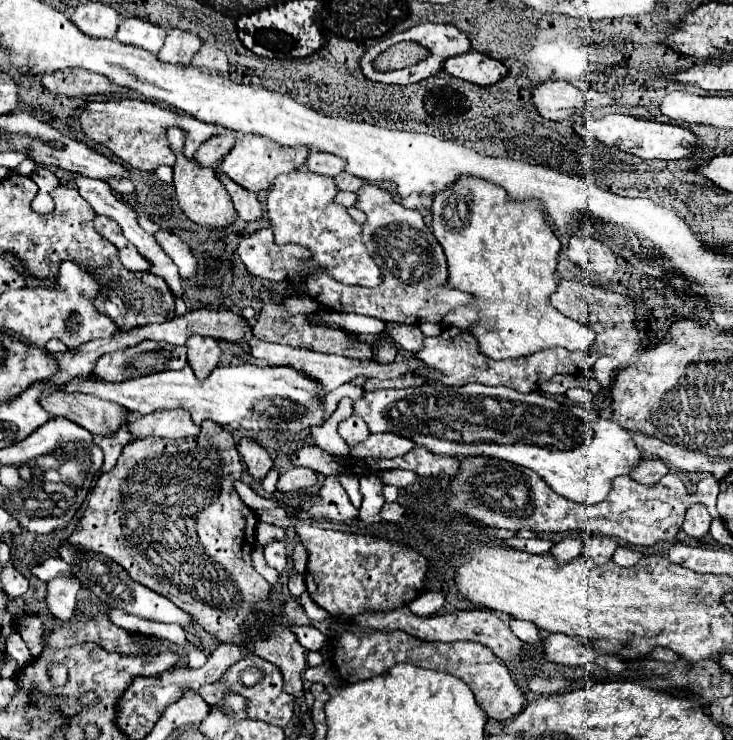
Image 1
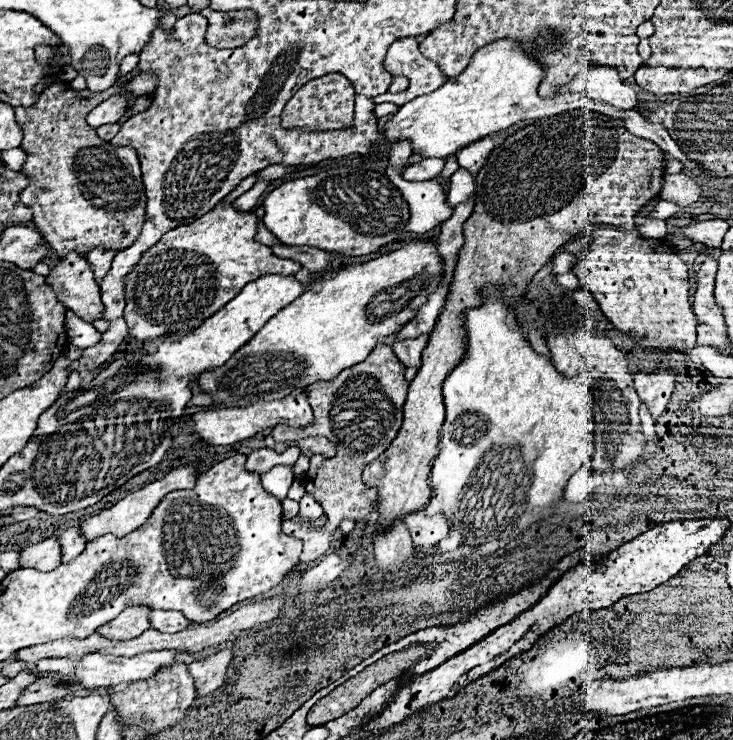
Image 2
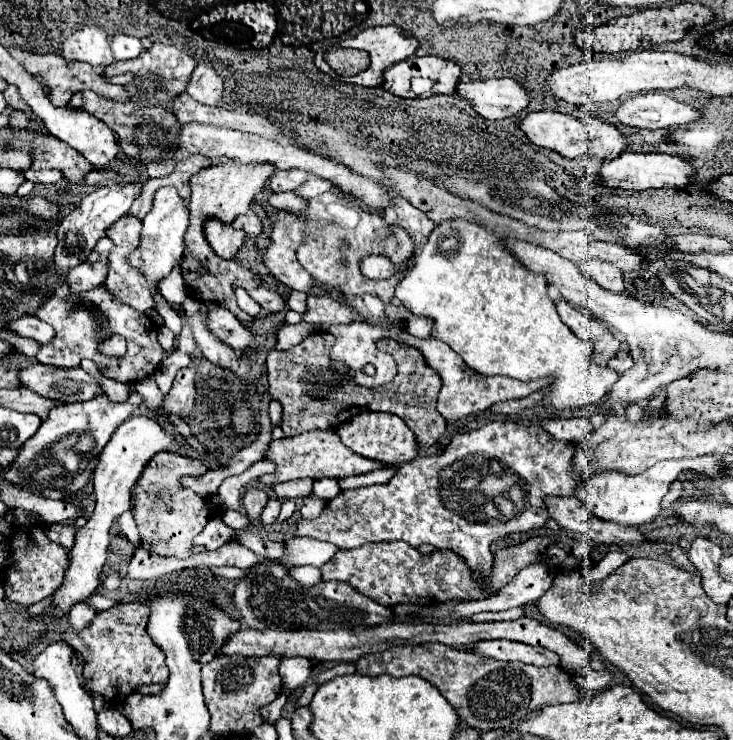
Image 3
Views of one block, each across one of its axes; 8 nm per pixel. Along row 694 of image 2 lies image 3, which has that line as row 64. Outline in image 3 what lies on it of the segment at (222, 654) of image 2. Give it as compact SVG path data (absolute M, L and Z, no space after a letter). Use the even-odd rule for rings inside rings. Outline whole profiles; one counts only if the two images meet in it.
M198 64L192 80L186 88L186 94L206 106L216 106L222 98L222 78L216 74L216 70L212 70L208 64Z

